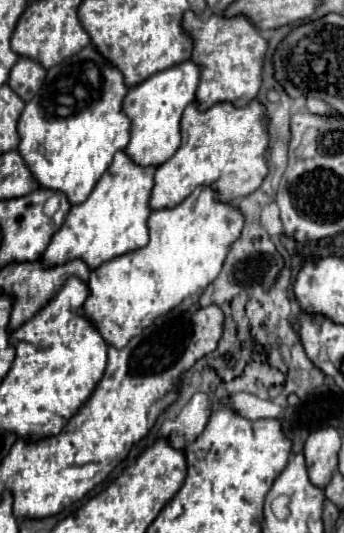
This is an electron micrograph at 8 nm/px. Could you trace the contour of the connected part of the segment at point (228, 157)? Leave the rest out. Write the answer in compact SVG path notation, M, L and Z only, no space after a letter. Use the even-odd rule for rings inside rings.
M258 99L250 101L246 107L234 107L232 103L216 103L208 111L200 111L198 103L190 103L184 109L184 117L182 117L180 149L156 169L154 189L152 189L152 199L150 199L152 209L164 209L164 207L178 205L198 185L210 185L222 201L234 201L236 197L250 195L262 185L262 181L268 175L268 161L266 161L266 153L270 149L268 143L270 143L268 113L266 113L264 103L260 103Z

